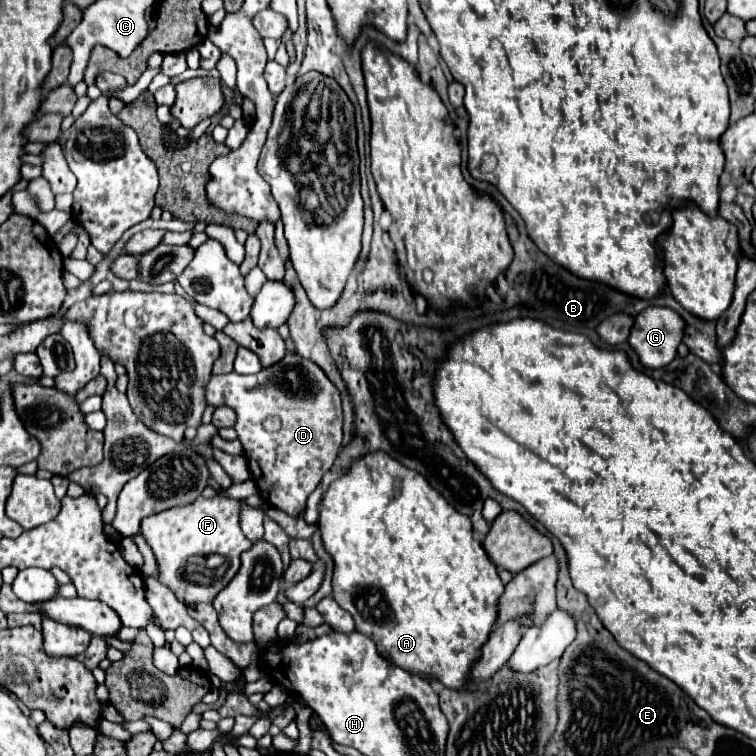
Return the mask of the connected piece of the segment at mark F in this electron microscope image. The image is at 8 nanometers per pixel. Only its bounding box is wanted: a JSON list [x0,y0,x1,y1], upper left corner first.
[140,497,252,605]

